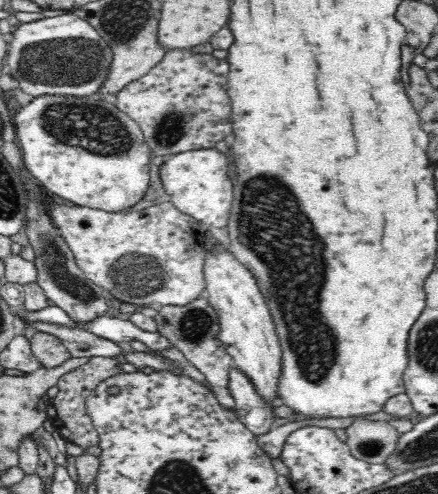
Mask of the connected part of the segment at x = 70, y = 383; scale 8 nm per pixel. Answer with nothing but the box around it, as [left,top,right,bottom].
[48,357,122,451]

